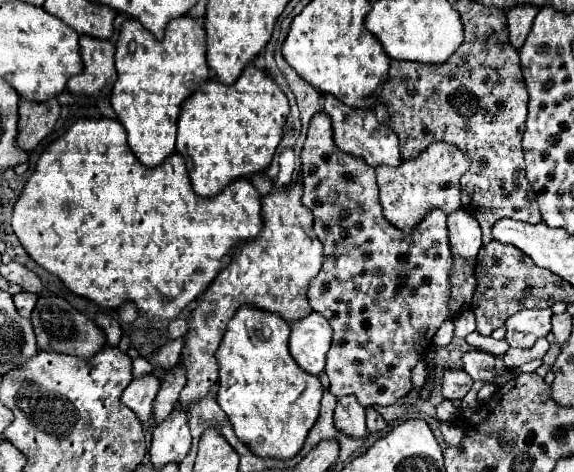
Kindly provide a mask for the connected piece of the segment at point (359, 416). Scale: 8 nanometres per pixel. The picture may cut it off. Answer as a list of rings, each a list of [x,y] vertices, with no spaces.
[[[345,395],[337,401],[335,407],[335,425],[351,437],[363,437],[367,433],[365,427],[365,409],[355,399],[355,395]]]

